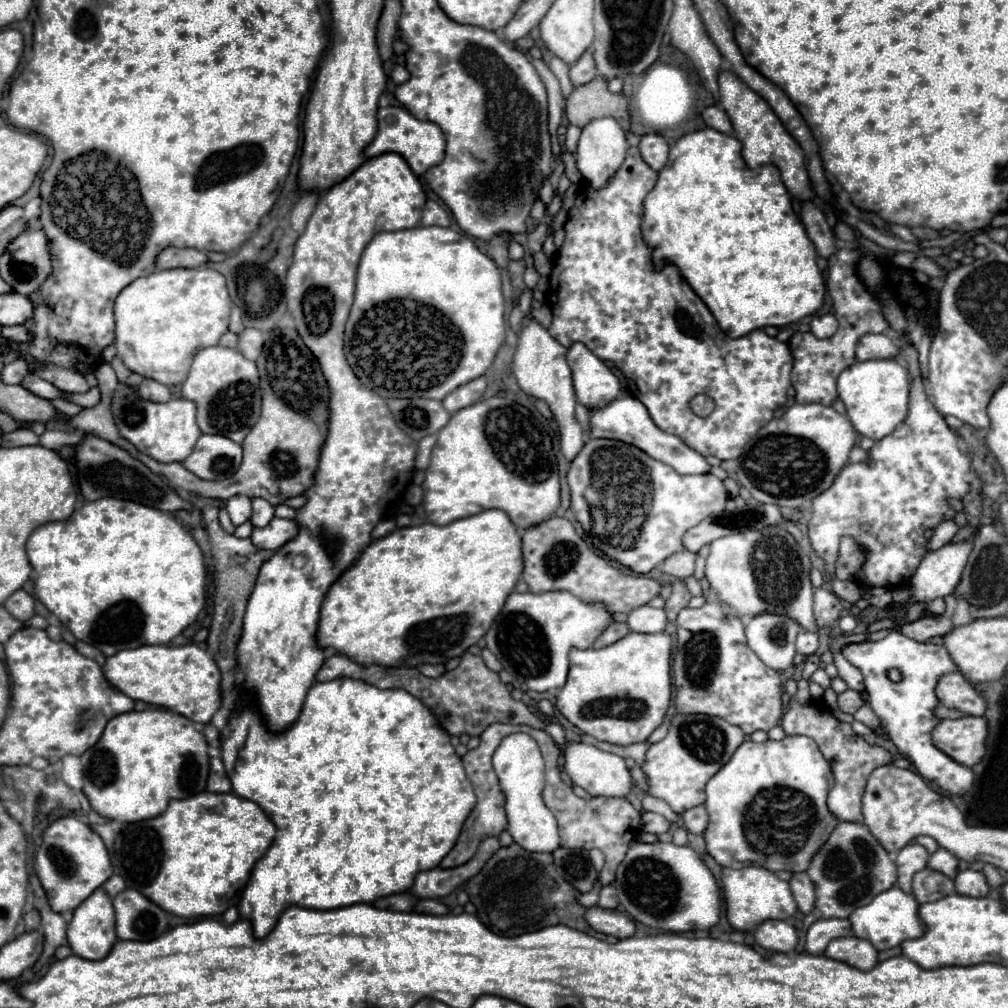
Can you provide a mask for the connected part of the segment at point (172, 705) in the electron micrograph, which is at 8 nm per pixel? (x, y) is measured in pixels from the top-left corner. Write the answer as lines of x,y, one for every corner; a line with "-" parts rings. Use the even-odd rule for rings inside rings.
196,644
118,650
114,656
106,658
102,670
106,680
132,700
162,706
198,724
208,724
220,708
220,670
212,656

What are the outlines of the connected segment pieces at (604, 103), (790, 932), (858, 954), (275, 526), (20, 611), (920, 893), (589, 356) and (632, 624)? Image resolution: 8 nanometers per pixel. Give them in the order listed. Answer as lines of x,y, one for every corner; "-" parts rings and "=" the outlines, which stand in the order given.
594,78
592,82
574,88
566,98
566,118
570,124
584,128
584,124
600,116
612,116
620,124
626,124
628,100
624,94
610,92
604,78
=
766,920
754,932
754,942
766,950
792,952
796,948
796,930
784,920
=
848,936
848,938
836,938
828,944
824,956
832,958
832,960
844,960
846,964
852,964
854,968
860,970
868,970
876,966
876,948
872,948
872,944
868,940
860,940
856,936
=
272,518
268,526
264,528
252,528
250,540
256,548
264,550
276,550
280,544
286,544
296,536
296,522
294,520
284,520
284,518
=
18,590
14,592
6,602
4,602
4,608
20,622
26,622
34,616
34,598
24,592
24,590
=
924,868
914,876
914,886
912,888
914,888
912,894
914,894
916,902
924,904
924,902
940,900
940,898
952,894
954,892
954,882
948,876
936,872
936,870
=
574,342
568,348
566,358
572,368
576,400
586,408
596,408
596,404
614,400
620,394
620,382
614,372
582,342
=
640,606
628,614
626,624
632,632
646,632
646,634
662,632
666,626
666,612
652,606

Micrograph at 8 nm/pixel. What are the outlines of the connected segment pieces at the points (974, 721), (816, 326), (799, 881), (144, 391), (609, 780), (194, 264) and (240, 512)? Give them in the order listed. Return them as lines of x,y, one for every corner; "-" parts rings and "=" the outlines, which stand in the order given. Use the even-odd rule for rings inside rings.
964,716
956,720
940,720
940,724
936,724
932,730
932,740
934,746
948,754
952,760
972,768
986,752
986,734
988,724
982,716
=
824,314
824,316
812,318
810,328
812,328
814,336
818,336
818,338
830,338
836,332
838,322
836,322
836,318
832,314
=
794,872
788,884
790,884
790,890
794,894
794,900
800,908
800,912
808,914
814,908
814,902
816,902
814,884
808,880
808,874
806,872
=
148,378
140,384
138,392
140,392
140,396
144,396
144,400
152,400
152,402
168,402
172,398
168,386
164,386
156,380
148,380
=
566,742
562,754
564,754
564,770
570,776
572,784
584,788
590,796
626,796
630,792
632,776
622,756
602,752
586,742
=
166,248
156,256
156,268
198,268
208,262
206,252
194,248
=
232,496
228,502
226,502
226,510
230,514
230,520
234,526
240,526
244,522
250,520
252,516
252,504
250,504
250,498
248,496

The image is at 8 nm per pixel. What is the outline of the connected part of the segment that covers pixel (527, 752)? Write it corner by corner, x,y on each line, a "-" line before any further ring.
522,732
506,736
492,756
492,766
506,798
508,832
514,842
528,852
554,852
558,848
558,824
554,814
542,802
544,760
534,738

